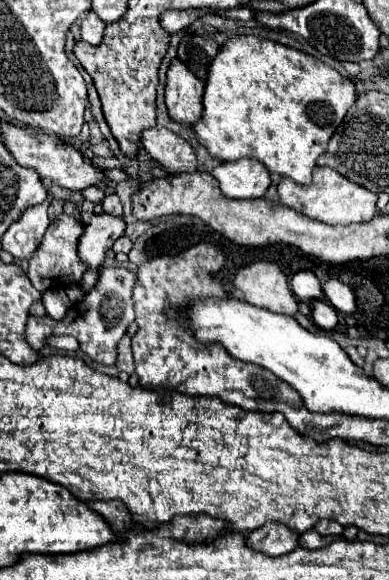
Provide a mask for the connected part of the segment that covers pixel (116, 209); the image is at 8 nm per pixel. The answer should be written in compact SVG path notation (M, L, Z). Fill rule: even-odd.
M108 194L102 202L102 208L106 214L112 214L112 216L122 216L122 204L120 204L120 198L116 194Z

